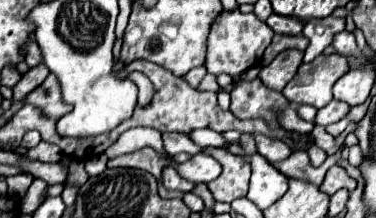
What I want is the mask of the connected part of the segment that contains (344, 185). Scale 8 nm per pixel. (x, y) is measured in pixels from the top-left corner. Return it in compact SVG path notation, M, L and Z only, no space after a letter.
M334 165L334 167L330 167L326 171L326 177L324 177L322 185L320 185L320 191L326 193L326 195L334 195L338 189L352 191L354 187L356 187L356 181L346 173L346 169Z

